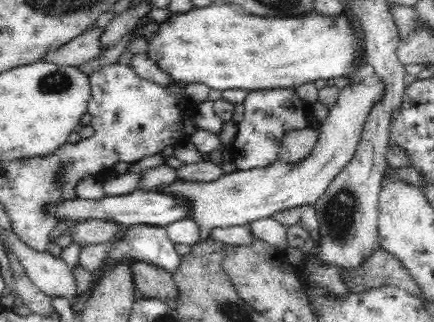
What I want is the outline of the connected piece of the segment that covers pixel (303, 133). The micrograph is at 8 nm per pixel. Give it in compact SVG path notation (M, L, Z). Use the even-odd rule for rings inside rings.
M303 128L303 130L287 132L281 142L281 150L277 158L283 164L297 164L313 152L317 140L319 140L319 128Z

